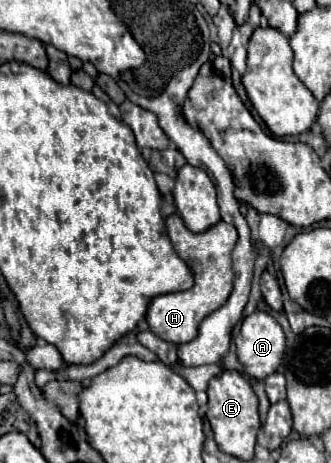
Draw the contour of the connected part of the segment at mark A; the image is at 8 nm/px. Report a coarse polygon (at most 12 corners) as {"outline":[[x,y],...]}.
{"outline":[[273,315],[243,319],[235,345],[245,373],[281,365],[285,335]]}

